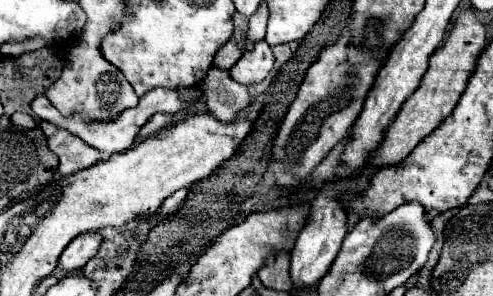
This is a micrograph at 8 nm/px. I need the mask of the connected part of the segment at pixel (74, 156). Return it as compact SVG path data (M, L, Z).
M41 122L41 128L47 136L49 148L53 152L57 152L57 156L59 156L59 170L57 172L61 178L65 178L73 172L79 172L87 166L93 166L101 158L101 154L95 148L87 146L81 138L77 138L77 136L49 124L49 122Z

